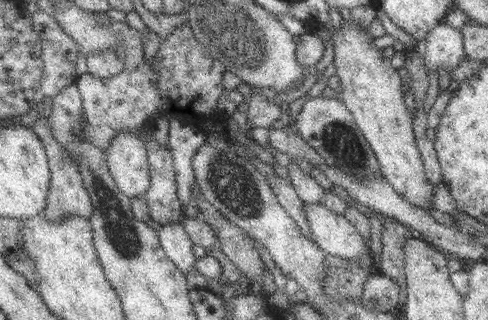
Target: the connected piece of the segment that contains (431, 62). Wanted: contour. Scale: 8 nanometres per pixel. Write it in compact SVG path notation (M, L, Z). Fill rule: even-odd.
M441 21L431 28L428 37L424 39L423 65L427 74L439 68L452 72L460 62L467 58L464 51L463 32L458 28L452 28L445 21Z

